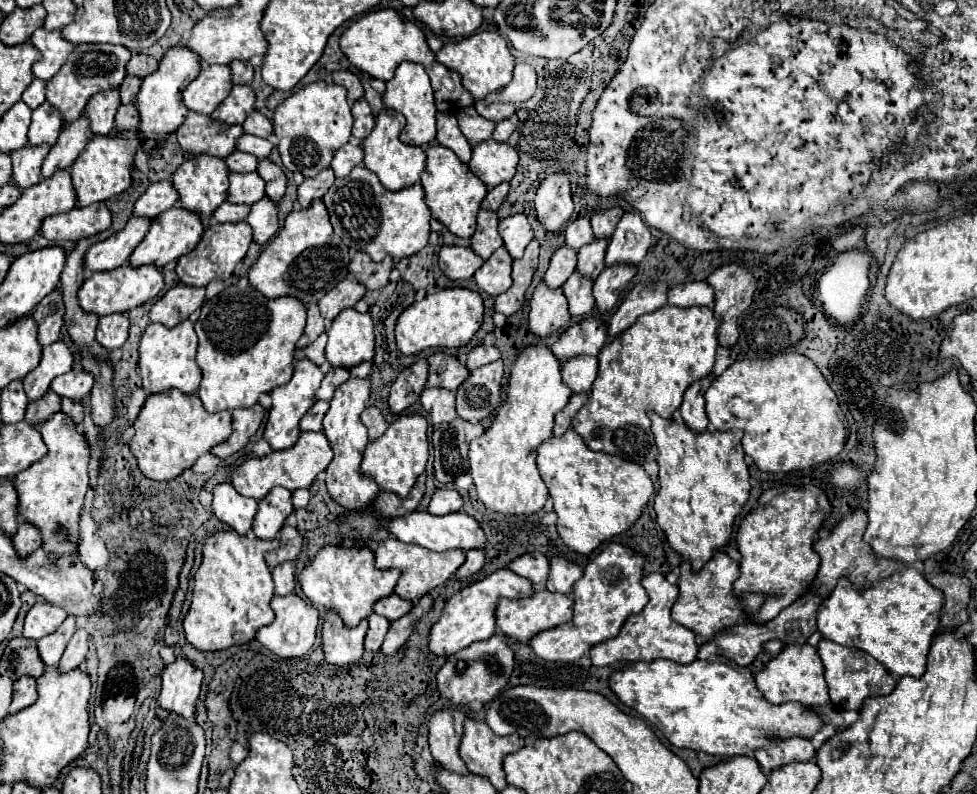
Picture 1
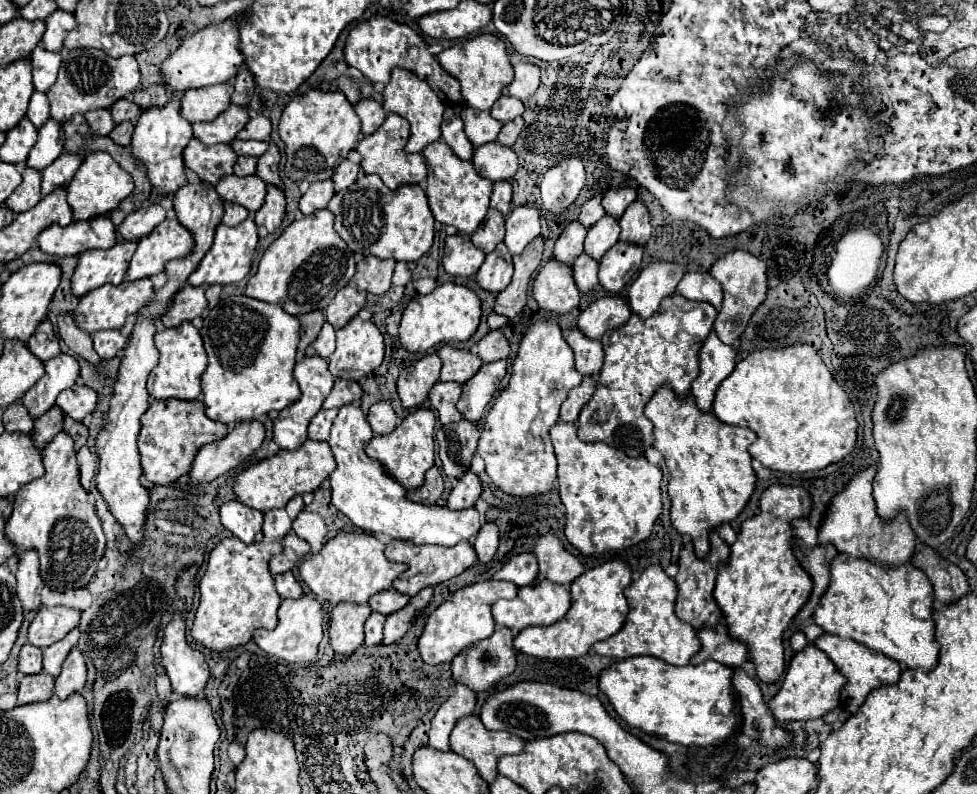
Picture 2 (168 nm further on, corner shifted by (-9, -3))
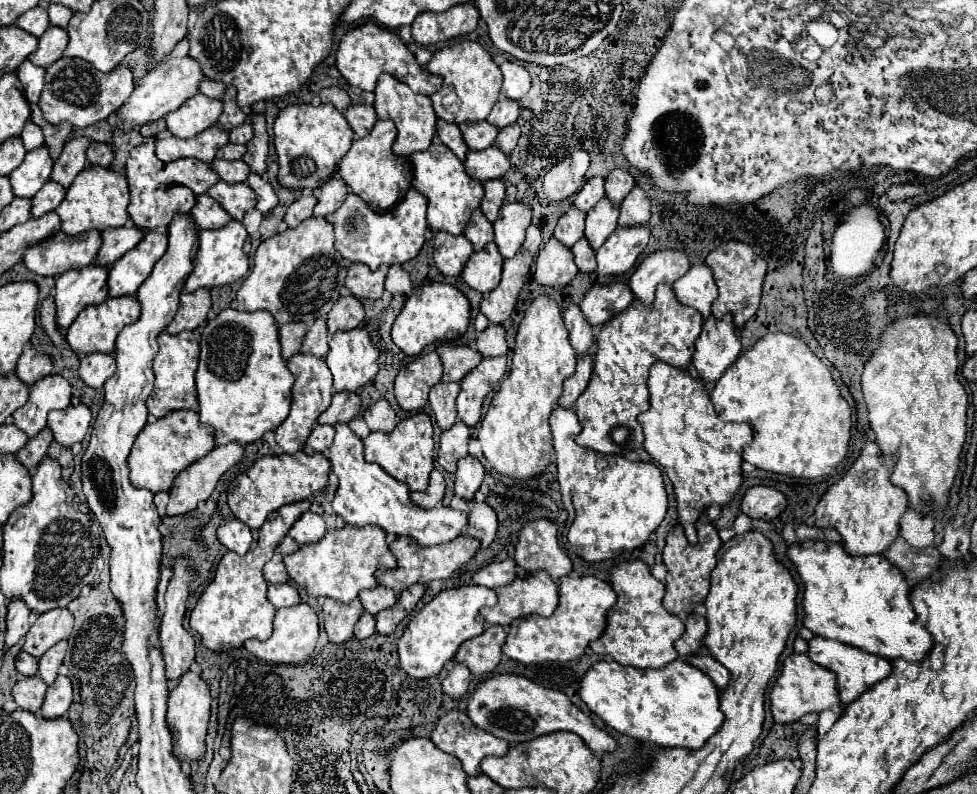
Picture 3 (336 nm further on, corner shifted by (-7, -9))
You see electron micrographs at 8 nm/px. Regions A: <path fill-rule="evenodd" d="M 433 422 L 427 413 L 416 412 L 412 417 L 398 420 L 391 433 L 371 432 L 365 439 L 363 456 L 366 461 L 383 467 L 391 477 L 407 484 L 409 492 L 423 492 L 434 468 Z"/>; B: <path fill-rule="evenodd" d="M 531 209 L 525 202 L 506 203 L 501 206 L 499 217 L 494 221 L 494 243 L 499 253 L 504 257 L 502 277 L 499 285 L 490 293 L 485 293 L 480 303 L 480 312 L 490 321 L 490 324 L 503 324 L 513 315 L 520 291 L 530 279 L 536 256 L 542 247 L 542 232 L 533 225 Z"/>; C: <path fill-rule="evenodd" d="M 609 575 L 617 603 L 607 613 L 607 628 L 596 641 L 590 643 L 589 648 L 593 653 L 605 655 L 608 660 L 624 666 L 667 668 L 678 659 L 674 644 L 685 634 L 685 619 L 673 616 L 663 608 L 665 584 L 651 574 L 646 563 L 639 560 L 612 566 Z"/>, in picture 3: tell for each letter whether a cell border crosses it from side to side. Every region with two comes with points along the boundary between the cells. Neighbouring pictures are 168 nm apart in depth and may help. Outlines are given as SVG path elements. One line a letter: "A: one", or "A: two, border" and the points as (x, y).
A: one
B: two, border (531, 223), (526, 228), (524, 241), (518, 250), (512, 256), (504, 258)
C: one

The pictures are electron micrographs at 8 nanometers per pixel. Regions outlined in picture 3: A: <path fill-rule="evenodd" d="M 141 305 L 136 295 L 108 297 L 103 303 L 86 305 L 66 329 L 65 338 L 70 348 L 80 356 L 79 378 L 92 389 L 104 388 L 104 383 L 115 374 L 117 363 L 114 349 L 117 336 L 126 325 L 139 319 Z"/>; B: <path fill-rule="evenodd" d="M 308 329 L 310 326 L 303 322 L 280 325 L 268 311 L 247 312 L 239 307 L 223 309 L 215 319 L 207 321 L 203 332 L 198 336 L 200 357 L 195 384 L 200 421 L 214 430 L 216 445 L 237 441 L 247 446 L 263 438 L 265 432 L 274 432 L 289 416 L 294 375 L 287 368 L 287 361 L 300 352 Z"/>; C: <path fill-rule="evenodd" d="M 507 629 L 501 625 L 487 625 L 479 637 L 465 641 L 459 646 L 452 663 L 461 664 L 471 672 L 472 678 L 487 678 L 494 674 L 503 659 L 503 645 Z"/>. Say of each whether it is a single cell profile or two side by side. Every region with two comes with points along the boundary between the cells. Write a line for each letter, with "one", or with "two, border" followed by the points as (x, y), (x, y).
A: two, border (113, 352), (96, 350), (80, 356)
B: two, border (280, 325), (278, 327), (278, 338), (281, 355), (286, 362)
C: one

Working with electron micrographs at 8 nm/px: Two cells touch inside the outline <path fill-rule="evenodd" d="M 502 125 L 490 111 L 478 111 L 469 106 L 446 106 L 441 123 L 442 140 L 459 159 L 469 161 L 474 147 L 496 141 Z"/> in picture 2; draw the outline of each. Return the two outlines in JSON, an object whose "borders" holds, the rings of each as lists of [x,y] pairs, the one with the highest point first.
{"borders":[[[[446,106],[441,123],[442,140],[464,161],[472,160],[474,145],[466,138],[461,119],[461,107]]],[[[469,106],[462,108],[460,116],[464,124],[466,138],[469,138],[474,147],[496,141],[502,125],[504,125],[494,119],[490,111],[478,111]]]]}

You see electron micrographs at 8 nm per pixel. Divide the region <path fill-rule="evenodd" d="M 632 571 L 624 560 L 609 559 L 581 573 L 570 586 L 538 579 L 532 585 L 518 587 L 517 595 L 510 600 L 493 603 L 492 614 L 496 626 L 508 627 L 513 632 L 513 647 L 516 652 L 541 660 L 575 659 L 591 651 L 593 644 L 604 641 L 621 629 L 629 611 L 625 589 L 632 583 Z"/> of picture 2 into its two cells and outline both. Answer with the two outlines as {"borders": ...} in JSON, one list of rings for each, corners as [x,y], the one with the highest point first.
{"borders":[[[[609,559],[581,573],[570,583],[571,607],[552,625],[525,627],[513,639],[516,652],[541,660],[575,659],[591,651],[593,644],[604,641],[621,629],[629,611],[625,589],[632,583],[632,571],[624,560]]],[[[538,579],[532,585],[518,587],[517,595],[510,600],[497,600],[493,603],[492,614],[496,626],[508,627],[514,635],[519,634],[525,627],[533,625],[552,625],[560,621],[571,607],[570,586]]]]}

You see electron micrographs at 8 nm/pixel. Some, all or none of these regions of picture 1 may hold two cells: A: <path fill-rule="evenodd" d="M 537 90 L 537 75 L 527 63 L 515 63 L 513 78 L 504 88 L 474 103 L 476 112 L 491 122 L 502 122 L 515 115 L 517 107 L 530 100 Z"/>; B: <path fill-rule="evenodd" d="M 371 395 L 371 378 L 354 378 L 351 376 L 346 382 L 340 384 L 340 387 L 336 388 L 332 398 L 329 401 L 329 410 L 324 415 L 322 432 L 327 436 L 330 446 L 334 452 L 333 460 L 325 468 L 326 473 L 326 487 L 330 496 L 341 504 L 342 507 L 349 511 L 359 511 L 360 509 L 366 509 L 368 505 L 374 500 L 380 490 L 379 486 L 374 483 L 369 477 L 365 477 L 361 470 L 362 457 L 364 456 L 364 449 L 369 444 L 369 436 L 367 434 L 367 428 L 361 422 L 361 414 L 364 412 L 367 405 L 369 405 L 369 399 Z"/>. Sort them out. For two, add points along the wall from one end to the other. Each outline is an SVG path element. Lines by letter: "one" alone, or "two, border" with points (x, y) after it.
A: two, border (483, 101), (488, 103), (508, 102), (516, 107)
B: one

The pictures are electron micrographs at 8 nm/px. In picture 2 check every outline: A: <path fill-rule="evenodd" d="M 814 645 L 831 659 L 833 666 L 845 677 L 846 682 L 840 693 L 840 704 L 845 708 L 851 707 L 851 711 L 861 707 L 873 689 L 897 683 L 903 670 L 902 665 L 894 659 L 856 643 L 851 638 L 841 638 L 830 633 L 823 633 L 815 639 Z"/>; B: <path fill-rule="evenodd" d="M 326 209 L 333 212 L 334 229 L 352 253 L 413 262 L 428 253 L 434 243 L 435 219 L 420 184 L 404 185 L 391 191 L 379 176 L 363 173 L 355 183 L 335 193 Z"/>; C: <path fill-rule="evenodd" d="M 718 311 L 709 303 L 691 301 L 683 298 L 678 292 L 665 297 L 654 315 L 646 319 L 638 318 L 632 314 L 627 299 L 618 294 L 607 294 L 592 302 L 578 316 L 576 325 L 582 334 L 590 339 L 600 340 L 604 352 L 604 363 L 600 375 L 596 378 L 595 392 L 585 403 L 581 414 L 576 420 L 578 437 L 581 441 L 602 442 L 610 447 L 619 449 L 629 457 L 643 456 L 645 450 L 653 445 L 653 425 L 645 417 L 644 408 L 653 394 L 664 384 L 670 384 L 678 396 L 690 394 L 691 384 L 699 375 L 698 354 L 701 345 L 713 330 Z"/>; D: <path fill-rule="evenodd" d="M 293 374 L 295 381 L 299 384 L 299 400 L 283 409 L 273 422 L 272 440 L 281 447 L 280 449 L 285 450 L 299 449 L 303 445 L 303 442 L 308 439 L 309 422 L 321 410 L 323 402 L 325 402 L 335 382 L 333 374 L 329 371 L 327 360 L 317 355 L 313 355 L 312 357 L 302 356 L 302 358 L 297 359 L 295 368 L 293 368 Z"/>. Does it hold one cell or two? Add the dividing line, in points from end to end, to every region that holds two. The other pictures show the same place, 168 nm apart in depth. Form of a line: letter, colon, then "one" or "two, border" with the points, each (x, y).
A: one
B: one
C: two, border (632, 314), (624, 323), (609, 329), (600, 339)
D: one

